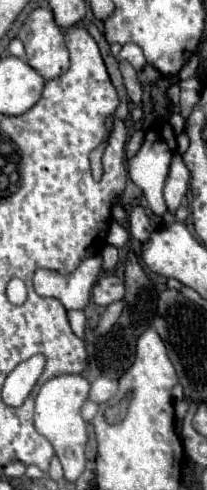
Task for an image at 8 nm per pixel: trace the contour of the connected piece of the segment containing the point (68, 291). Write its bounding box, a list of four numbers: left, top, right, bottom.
[34,255,102,311]

